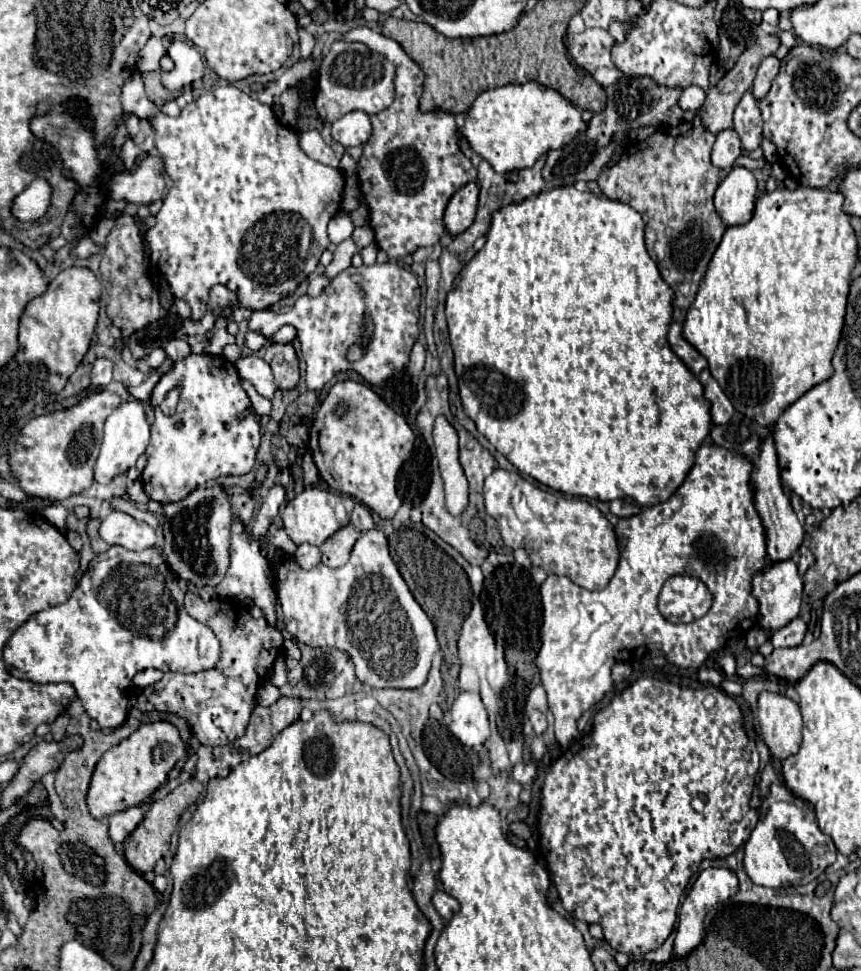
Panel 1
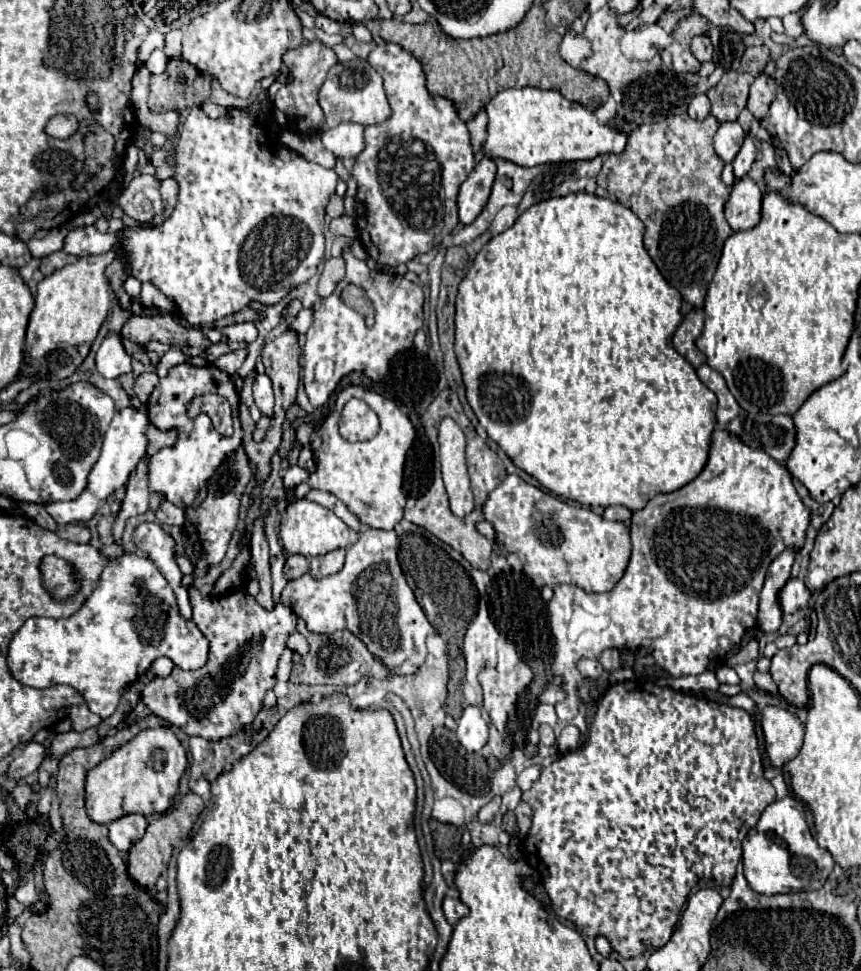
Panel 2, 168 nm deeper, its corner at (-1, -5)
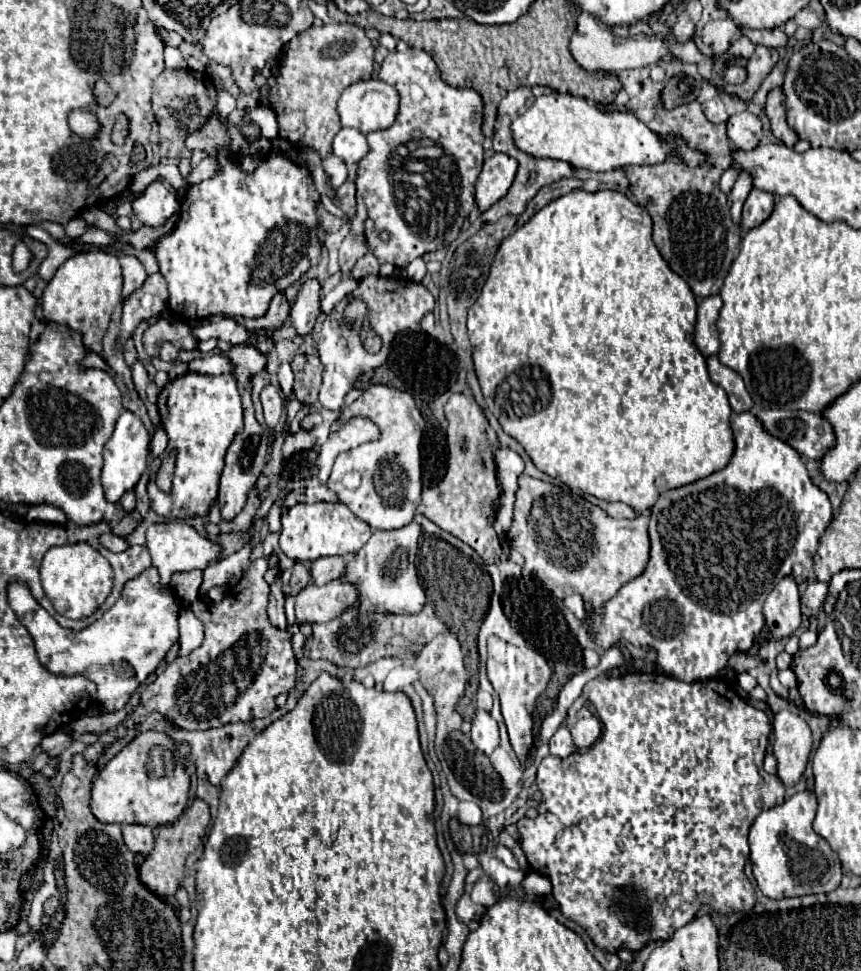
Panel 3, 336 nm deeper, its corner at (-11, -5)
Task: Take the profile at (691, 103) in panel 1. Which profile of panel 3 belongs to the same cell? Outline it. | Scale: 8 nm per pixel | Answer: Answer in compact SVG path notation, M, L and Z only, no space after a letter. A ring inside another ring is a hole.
M714 96L708 102L704 102L702 108L704 108L704 114L706 114L706 118L710 122L716 122L718 124L718 122L726 122L728 120L728 112L724 110L724 104L722 104L722 100L718 96Z

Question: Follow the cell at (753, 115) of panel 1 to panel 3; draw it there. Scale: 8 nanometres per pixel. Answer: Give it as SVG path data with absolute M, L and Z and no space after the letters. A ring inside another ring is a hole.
M742 172L740 178L736 180L730 196L728 196L728 204L730 204L730 216L734 220L736 226L740 226L740 214L742 214L742 206L744 206L744 200L748 198L748 192L752 190L752 178L750 174Z

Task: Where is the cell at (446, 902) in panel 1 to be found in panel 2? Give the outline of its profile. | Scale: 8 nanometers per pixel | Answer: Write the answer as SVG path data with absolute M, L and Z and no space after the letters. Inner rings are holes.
M444 898L444 904L442 904L442 910L444 910L444 916L446 916L446 920L454 926L460 918L464 918L466 914L468 914L468 908L460 902L460 900L456 900L456 898Z

